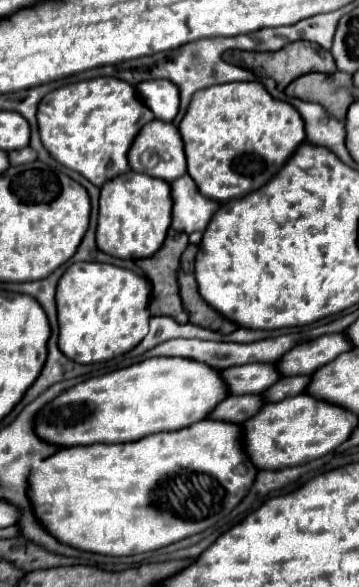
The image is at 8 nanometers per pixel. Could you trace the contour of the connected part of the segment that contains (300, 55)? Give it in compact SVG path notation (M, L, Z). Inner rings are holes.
M292 42L278 52L242 52L242 66L256 76L274 78L278 88L284 90L294 78L308 72L336 72L332 54L314 42Z

